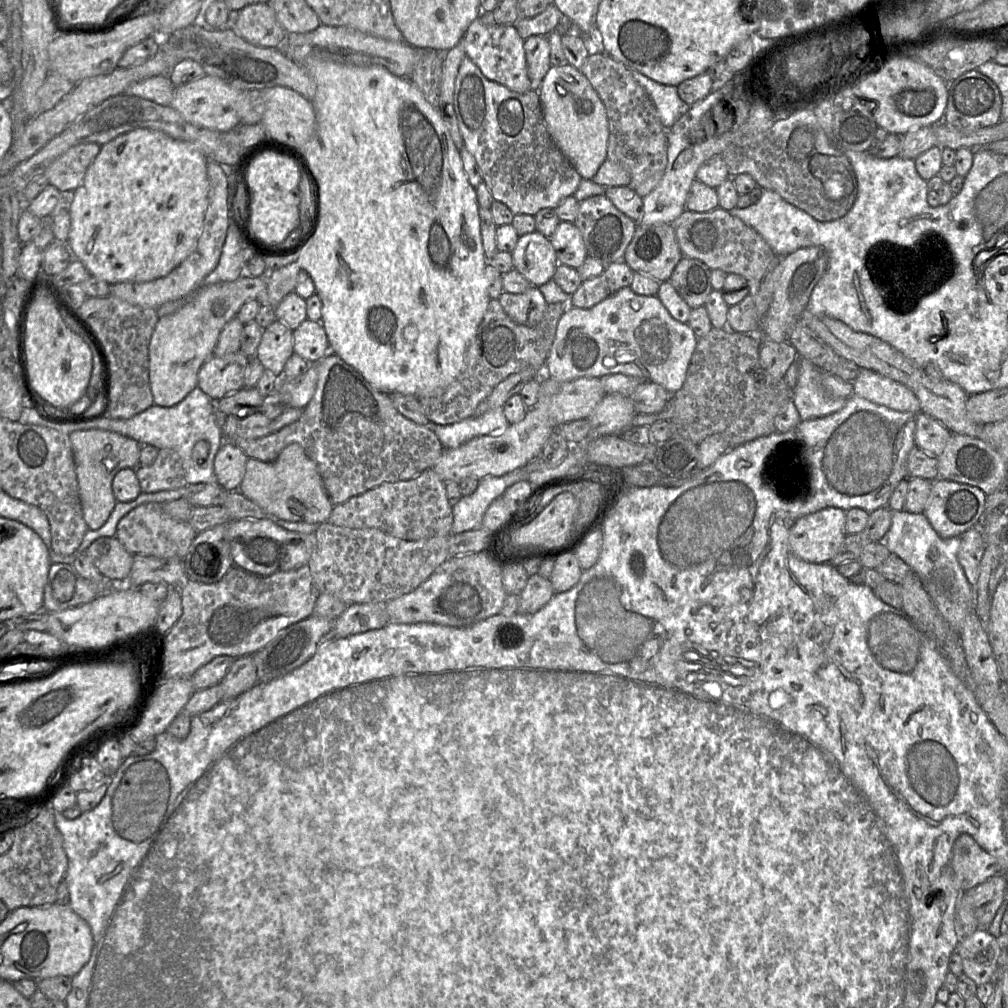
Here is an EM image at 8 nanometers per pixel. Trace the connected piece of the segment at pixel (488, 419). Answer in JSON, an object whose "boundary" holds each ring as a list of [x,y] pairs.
{"boundary":[[[499,407],[449,425],[439,425],[429,420],[426,426],[437,435],[445,449],[455,449],[478,436],[502,435],[510,424],[503,407]]]}

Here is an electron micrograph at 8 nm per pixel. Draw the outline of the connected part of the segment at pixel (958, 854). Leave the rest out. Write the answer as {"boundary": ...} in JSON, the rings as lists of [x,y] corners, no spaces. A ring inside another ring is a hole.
{"boundary":[[[966,833],[958,836],[953,843],[951,866],[956,883],[964,892],[1002,874],[997,859]]]}

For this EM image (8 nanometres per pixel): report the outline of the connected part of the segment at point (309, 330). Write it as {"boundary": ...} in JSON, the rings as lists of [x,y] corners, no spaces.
{"boundary":[[[306,319],[293,330],[293,351],[311,363],[328,354],[330,345],[321,322]]]}

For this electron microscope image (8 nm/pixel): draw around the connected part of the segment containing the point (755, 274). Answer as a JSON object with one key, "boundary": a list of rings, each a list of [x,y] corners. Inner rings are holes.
{"boundary":[[[721,207],[710,212],[686,209],[671,224],[683,257],[698,259],[711,270],[720,269],[727,274],[739,274],[748,280],[750,294],[755,296],[758,293],[760,282],[771,270],[771,262],[777,255],[756,230]]]}

